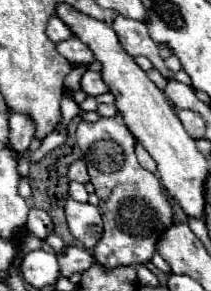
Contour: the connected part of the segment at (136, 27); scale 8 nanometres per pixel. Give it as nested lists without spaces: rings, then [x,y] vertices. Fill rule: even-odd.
[[[117,16],[115,22],[111,22],[111,28],[115,30],[115,34],[119,36],[119,42],[123,46],[123,50],[127,54],[131,54],[133,58],[135,56],[147,56],[153,66],[165,76],[165,78],[173,78],[173,72],[167,70],[163,58],[159,56],[159,48],[157,44],[153,42],[153,38],[149,36],[149,30],[143,22],[137,22],[137,20],[129,20],[125,16]]]

